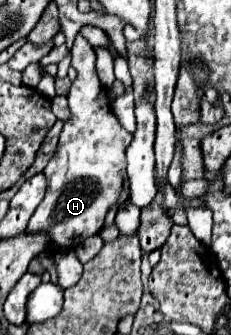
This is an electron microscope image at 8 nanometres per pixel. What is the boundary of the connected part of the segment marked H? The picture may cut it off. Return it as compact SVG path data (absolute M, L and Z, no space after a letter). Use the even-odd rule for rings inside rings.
M82 35L76 37L72 47L72 67L78 71L78 77L68 91L70 119L64 121L58 153L44 169L48 179L46 197L26 229L28 233L50 233L52 243L64 249L78 247L88 237L100 233L108 209L126 199L124 147L132 141L132 133L128 133L112 113L108 91L104 91L96 75L96 53Z

